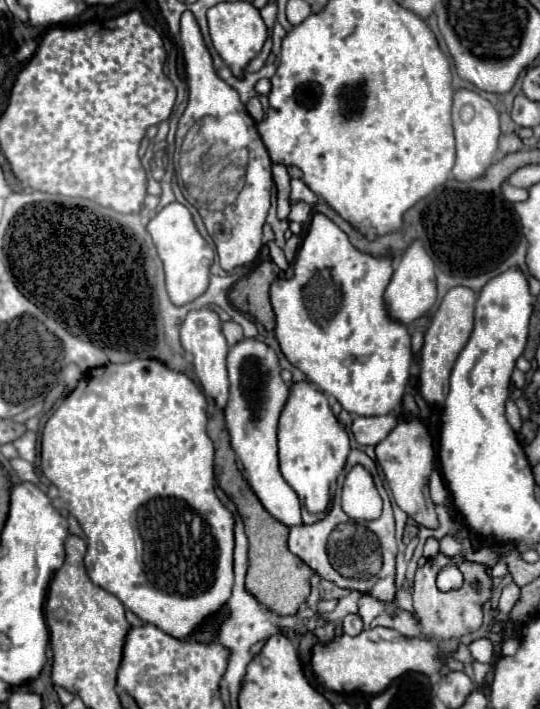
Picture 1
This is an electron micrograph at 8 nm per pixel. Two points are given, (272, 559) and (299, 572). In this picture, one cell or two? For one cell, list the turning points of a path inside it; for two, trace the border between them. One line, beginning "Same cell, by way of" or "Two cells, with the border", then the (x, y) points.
Same cell, by way of (286, 569)

